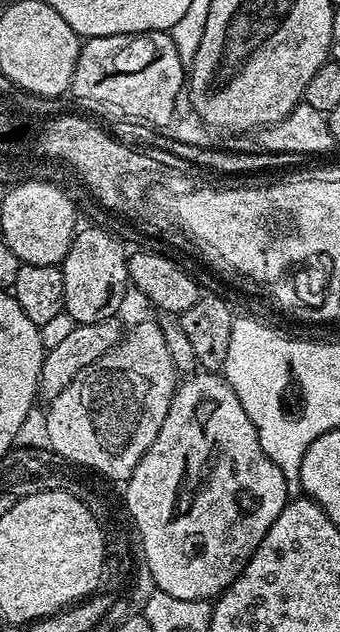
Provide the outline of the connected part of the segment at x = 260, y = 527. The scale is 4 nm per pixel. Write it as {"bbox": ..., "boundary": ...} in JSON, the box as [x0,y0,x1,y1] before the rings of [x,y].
{"bbox":[124,371,288,602],"boundary":[[[194,371],[187,377],[190,378],[187,381],[185,378],[174,391],[174,398],[168,407],[168,415],[164,415],[164,427],[160,427],[160,435],[152,439],[152,447],[148,447],[144,459],[136,463],[132,475],[125,482],[124,504],[129,513],[129,520],[134,521],[135,527],[138,528],[136,537],[142,544],[142,551],[146,556],[148,571],[151,572],[154,580],[155,590],[167,592],[175,599],[213,602],[244,571],[244,567],[260,547],[264,535],[268,535],[268,527],[272,527],[272,523],[276,523],[276,515],[284,511],[288,500],[288,494],[286,494],[288,482],[286,476],[280,471],[280,467],[276,467],[276,463],[272,463],[272,459],[264,455],[260,447],[260,439],[256,435],[256,427],[252,427],[252,419],[248,419],[248,411],[244,411],[240,399],[236,399],[236,391],[232,391],[225,376],[214,371]]]}

